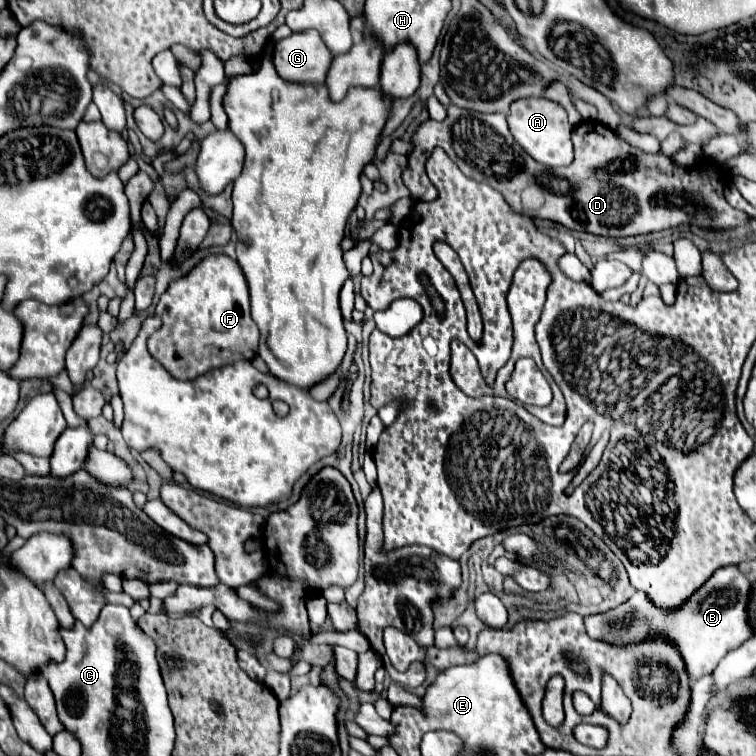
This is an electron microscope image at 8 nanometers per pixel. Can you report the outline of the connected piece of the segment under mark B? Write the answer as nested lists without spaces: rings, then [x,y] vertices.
[[[719,567],[697,589],[695,595],[681,603],[679,609],[661,609],[649,599],[649,595],[645,595],[645,591],[637,591],[621,607],[597,615],[587,615],[583,617],[583,623],[591,639],[611,645],[635,645],[651,641],[653,637],[661,637],[679,651],[689,677],[701,679],[703,675],[709,675],[713,671],[713,667],[727,651],[739,647],[745,639],[755,635],[747,623],[749,587],[751,583],[737,567]]]

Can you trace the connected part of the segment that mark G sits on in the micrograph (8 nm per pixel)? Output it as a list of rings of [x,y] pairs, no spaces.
[[[317,31],[293,33],[277,41],[273,53],[273,65],[281,79],[317,85],[325,81],[331,65],[331,55]]]

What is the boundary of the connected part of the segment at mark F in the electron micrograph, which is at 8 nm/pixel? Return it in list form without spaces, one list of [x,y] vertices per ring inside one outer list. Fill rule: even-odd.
[[[225,253],[203,257],[187,275],[171,281],[155,311],[163,325],[147,345],[177,379],[195,379],[203,371],[257,355],[259,329],[249,309],[249,285],[239,263]]]

